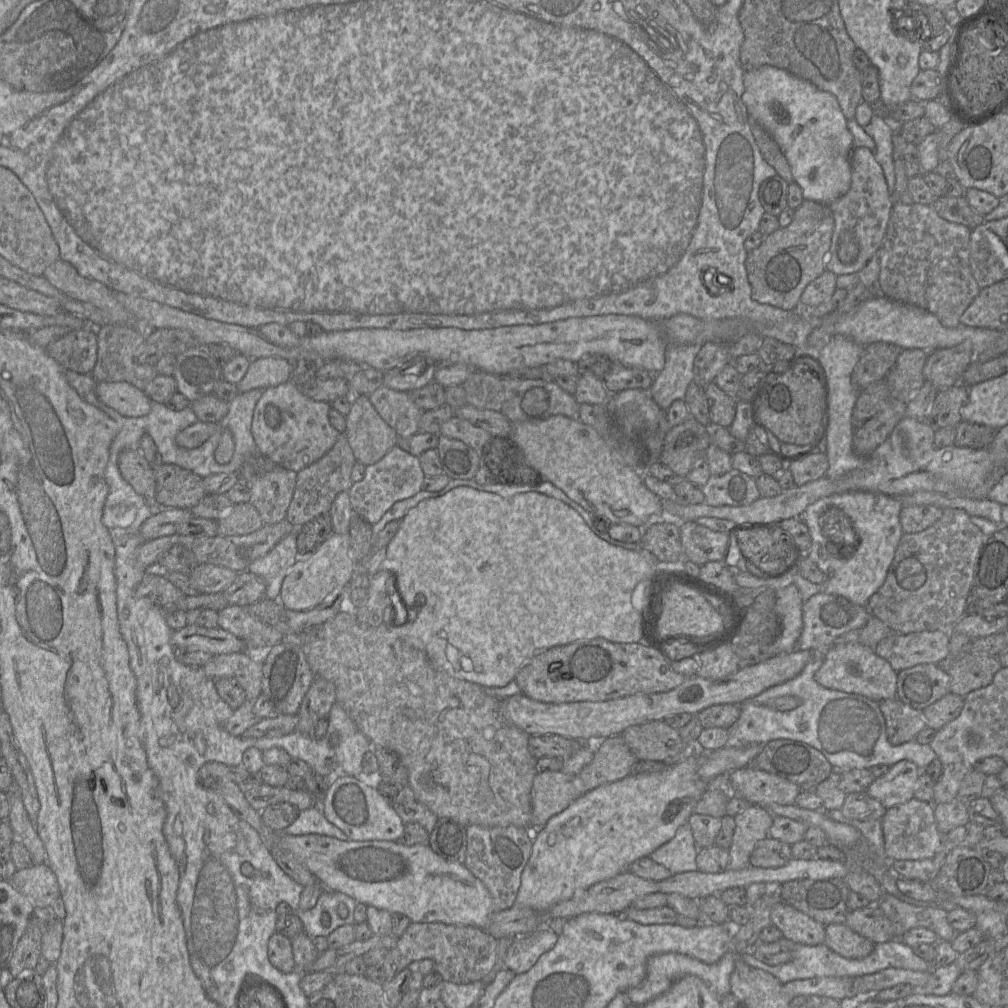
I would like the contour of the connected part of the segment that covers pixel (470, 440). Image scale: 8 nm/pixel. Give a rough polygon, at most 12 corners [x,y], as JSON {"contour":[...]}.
{"contour":[[455,416],[440,434],[464,442],[479,454],[493,438],[486,430]]}

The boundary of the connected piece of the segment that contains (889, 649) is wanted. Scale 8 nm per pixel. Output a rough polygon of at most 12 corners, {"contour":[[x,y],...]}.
{"contour":[[946,630],[892,633],[874,651],[899,672],[950,655]]}

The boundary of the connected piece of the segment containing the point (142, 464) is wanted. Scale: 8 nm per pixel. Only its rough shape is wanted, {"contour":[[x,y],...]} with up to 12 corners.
{"contour":[[139,449],[118,458],[122,477],[155,510],[153,468]]}

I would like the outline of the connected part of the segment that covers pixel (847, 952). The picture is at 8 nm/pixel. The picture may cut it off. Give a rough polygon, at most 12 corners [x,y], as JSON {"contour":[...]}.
{"contour":[[846,923],[825,927],[824,944],[845,958],[864,958],[875,944]]}

